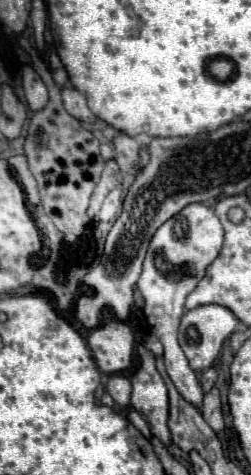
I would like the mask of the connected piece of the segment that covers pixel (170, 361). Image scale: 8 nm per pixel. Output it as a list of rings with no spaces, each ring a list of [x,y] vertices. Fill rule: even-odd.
[[[192,203],[168,219],[150,239],[148,253],[144,259],[144,267],[140,279],[136,283],[142,299],[144,299],[144,317],[152,327],[154,335],[164,345],[164,363],[170,379],[174,381],[180,395],[192,405],[202,403],[202,389],[196,381],[194,371],[188,365],[184,351],[178,345],[178,325],[186,311],[186,297],[194,291],[198,281],[206,275],[206,267],[218,257],[224,241],[224,229],[214,215],[214,211],[202,203]]]

